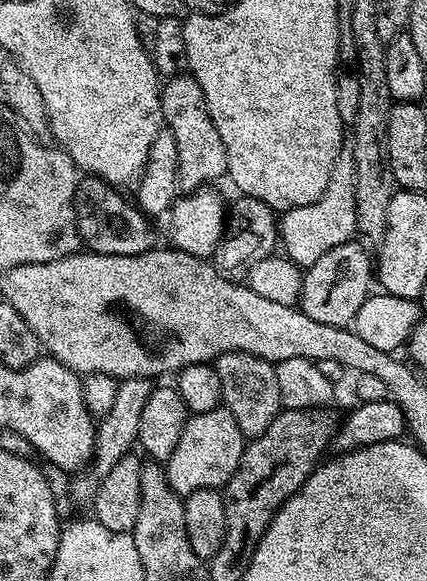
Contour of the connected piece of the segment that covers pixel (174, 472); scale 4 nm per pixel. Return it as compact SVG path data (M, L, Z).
M224 406L192 413L183 426L183 435L179 438L179 446L175 446L175 454L171 454L171 458L163 464L171 490L184 498L195 490L224 489L243 458L246 443L247 437L239 430L231 410Z

